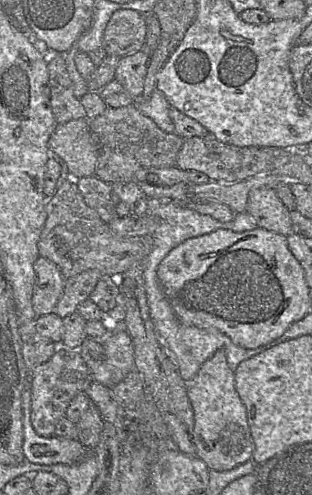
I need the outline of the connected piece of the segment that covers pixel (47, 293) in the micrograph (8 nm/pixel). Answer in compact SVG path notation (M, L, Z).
M38 257L33 264L35 284L32 295L32 307L37 317L54 313L60 299L65 278L58 266L44 258Z

